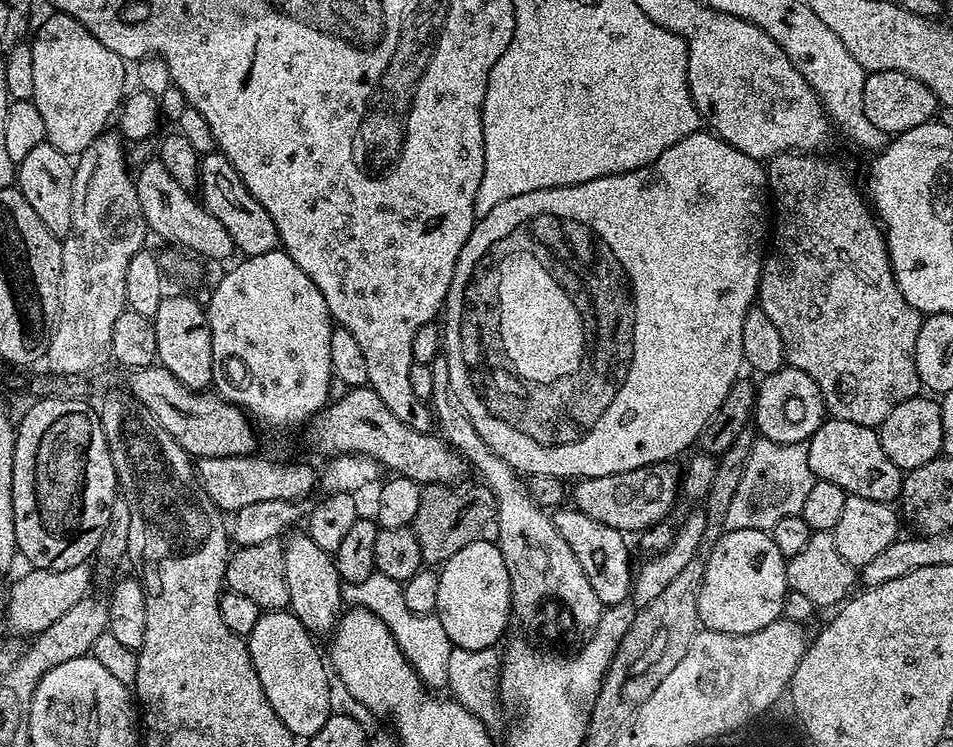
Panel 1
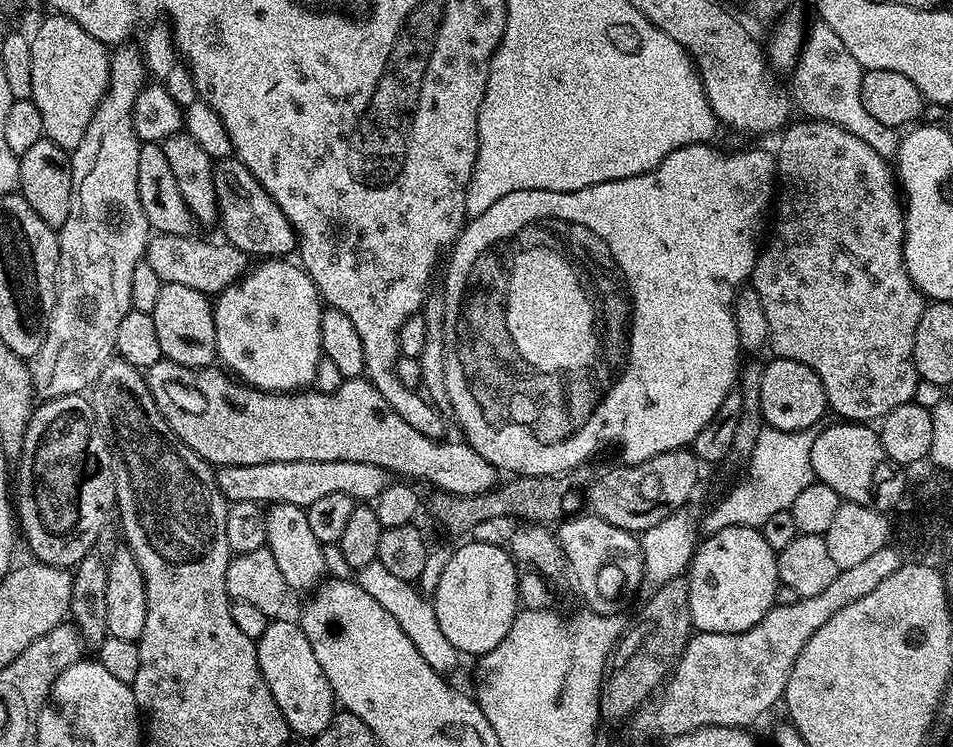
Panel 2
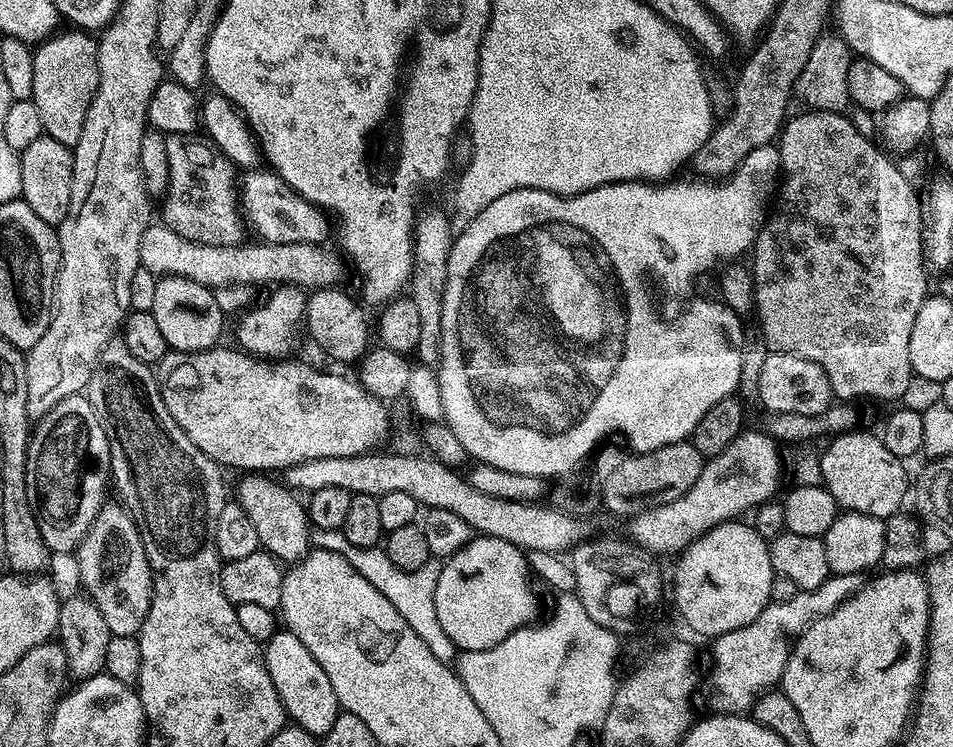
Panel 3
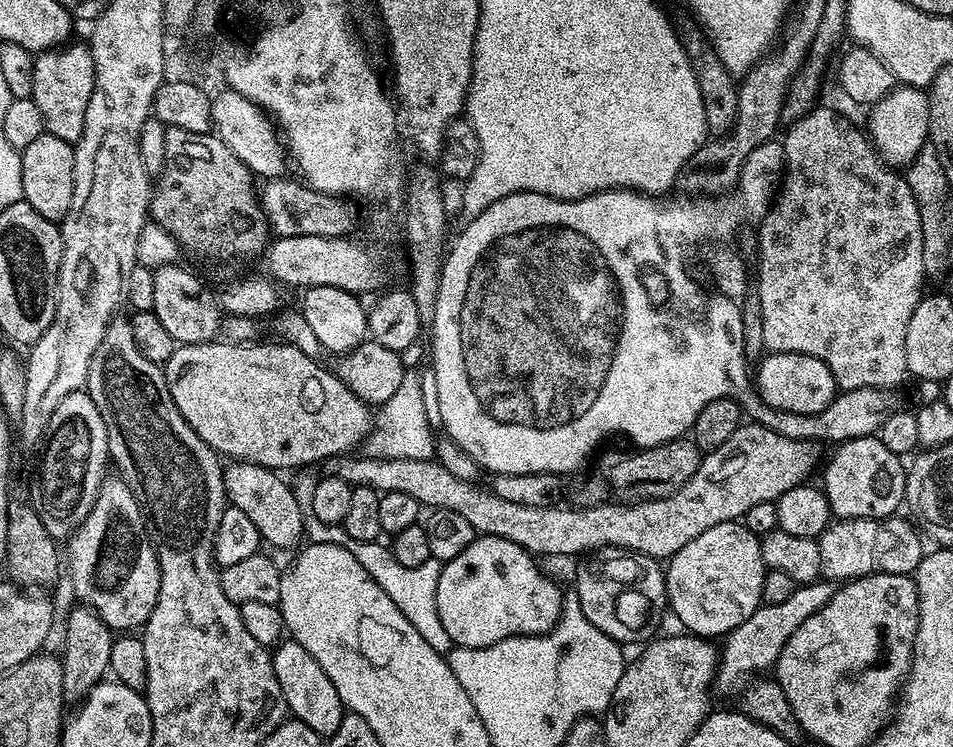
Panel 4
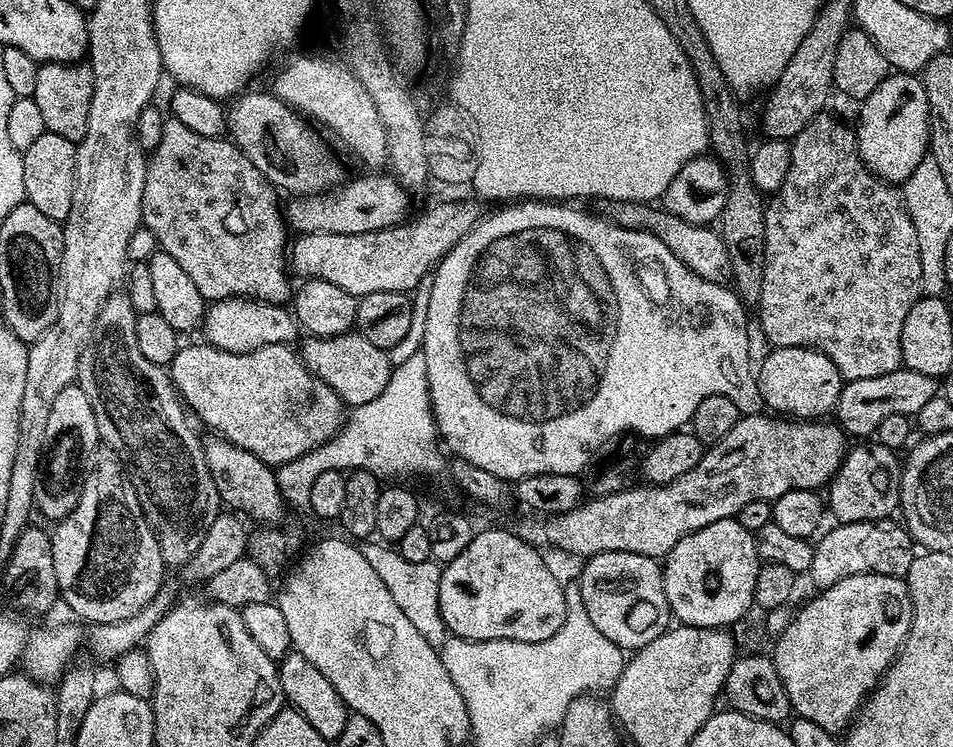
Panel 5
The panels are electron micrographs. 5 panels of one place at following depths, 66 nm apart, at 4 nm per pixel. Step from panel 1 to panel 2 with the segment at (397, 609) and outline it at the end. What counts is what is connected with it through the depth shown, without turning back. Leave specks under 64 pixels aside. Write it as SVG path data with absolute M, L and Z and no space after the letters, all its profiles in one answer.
M379 561L371 563L366 569L361 569L358 578L366 592L391 614L406 632L407 637L418 646L418 652L426 658L426 662L435 672L449 674L448 672L457 666L460 653L447 641L446 634L443 634L442 628L438 626L435 605L428 601L411 581L395 577Z

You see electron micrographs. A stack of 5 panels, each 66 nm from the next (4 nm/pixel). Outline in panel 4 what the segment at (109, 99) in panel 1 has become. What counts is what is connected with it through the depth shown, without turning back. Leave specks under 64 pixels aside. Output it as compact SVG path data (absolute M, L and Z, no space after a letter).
M69 43L67 46L50 48L34 59L34 90L31 100L42 114L45 132L62 138L75 146L82 138L86 122L86 106L90 106L90 94L94 94L94 58L87 43Z

